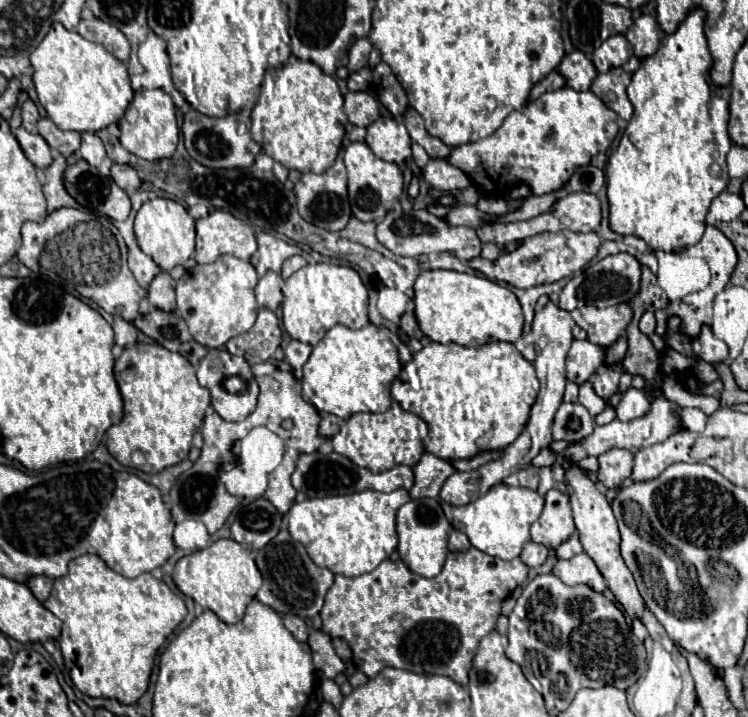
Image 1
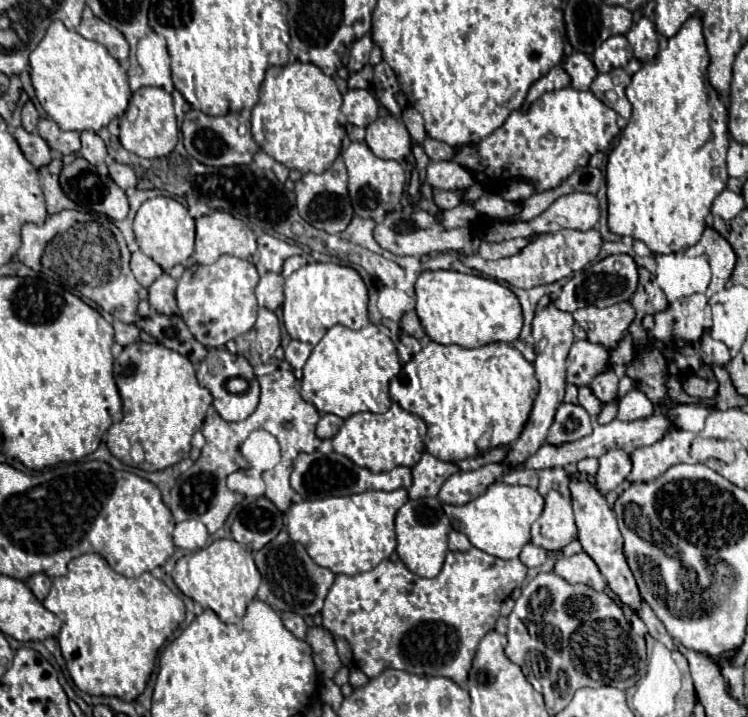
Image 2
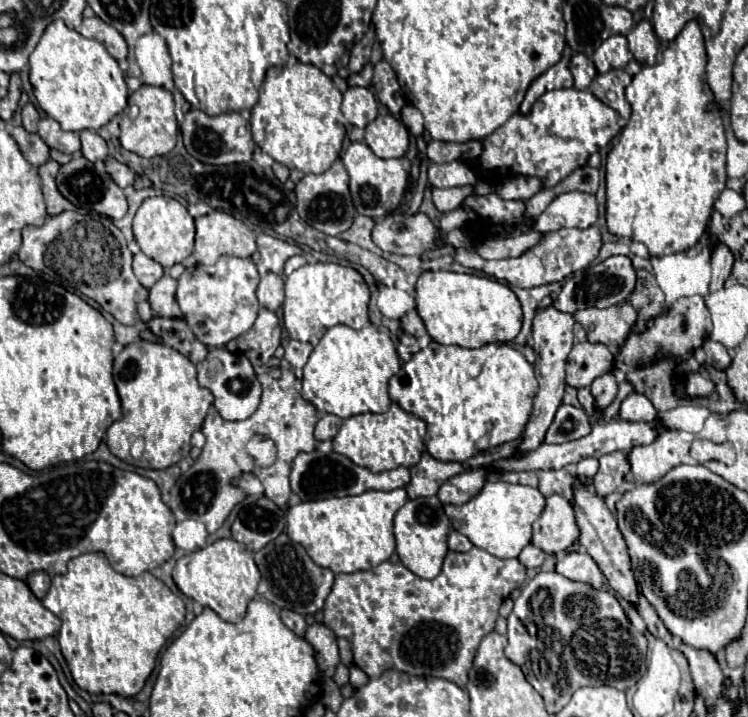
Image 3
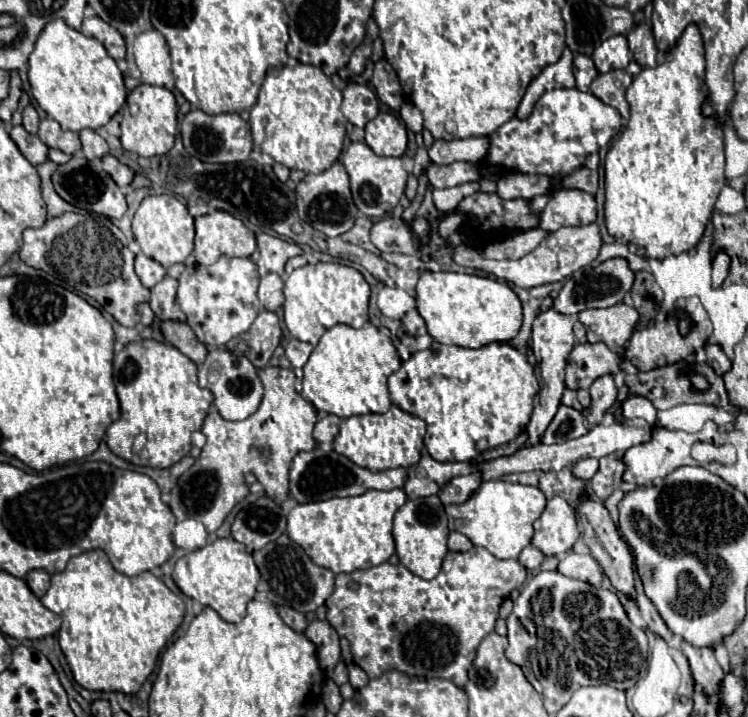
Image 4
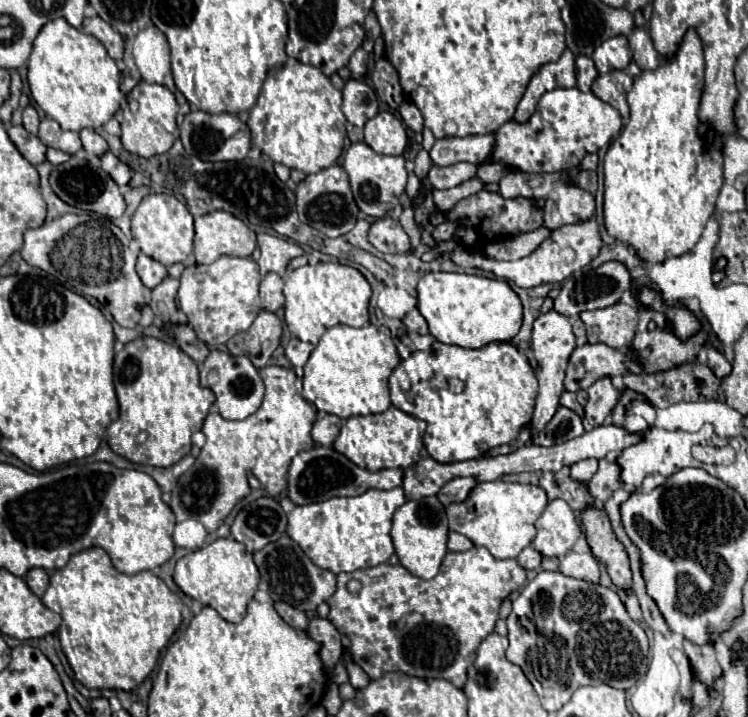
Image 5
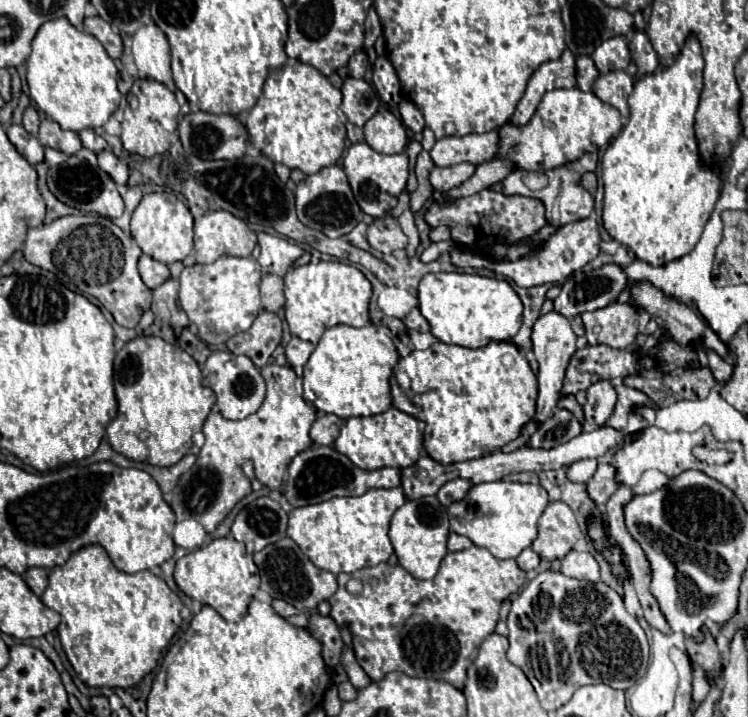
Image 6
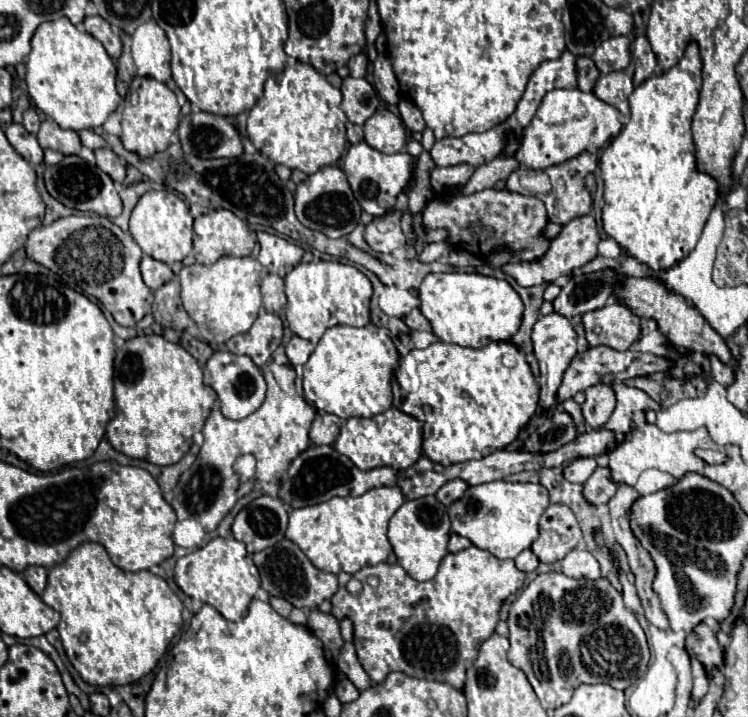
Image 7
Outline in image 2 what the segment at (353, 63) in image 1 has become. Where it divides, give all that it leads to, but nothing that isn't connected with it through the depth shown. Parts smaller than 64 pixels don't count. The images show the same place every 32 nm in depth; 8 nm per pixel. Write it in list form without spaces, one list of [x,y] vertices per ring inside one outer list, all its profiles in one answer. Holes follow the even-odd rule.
[[[364,36],[360,38],[358,42],[354,42],[352,50],[350,50],[350,62],[348,62],[348,70],[350,72],[358,72],[362,66],[368,64],[368,58],[370,58],[370,50],[372,50],[372,38],[370,36]]]

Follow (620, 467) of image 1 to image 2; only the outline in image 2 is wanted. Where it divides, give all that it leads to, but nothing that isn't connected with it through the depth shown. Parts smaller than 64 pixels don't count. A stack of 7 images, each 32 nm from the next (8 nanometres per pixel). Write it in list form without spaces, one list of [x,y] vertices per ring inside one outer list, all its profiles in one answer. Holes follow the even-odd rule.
[[[612,450],[600,456],[598,460],[600,460],[600,468],[596,472],[596,488],[602,494],[616,490],[632,470],[632,458],[628,452]]]

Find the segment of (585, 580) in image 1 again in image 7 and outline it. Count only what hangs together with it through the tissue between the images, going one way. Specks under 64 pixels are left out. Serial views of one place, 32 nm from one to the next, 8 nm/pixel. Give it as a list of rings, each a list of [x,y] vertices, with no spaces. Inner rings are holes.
[[[572,550],[562,560],[562,574],[570,578],[586,578],[586,580],[598,580],[600,578],[600,566],[596,558],[588,550]]]

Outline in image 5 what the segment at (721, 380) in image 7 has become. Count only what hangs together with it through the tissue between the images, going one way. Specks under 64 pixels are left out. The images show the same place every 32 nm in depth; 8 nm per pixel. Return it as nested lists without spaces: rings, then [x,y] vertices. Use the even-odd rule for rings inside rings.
[[[708,346],[708,366],[718,378],[724,378],[732,370],[732,364],[726,360],[726,356],[718,352],[714,346]]]

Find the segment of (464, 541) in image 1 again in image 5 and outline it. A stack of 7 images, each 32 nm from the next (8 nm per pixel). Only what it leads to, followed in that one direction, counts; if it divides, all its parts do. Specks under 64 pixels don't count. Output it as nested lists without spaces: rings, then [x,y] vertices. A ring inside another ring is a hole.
[[[450,532],[450,538],[448,538],[448,550],[452,550],[452,552],[464,552],[464,550],[470,550],[474,544],[466,538],[466,536],[462,536],[462,534],[458,534],[458,532]]]

